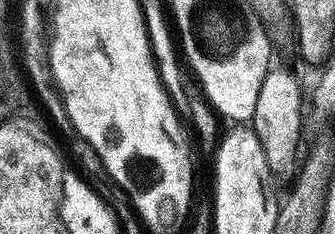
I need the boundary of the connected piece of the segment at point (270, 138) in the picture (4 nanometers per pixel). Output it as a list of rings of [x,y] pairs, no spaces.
[[[279,66],[272,67],[261,84],[261,90],[258,91],[251,127],[265,152],[266,164],[273,174],[285,173],[291,165],[294,167],[298,161],[297,150],[301,134],[300,110],[301,90],[296,78]]]

